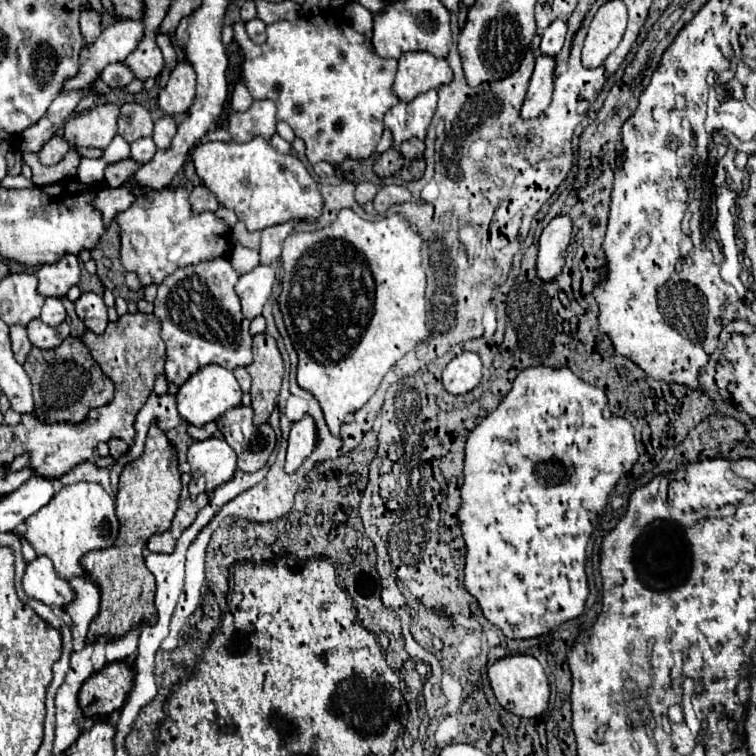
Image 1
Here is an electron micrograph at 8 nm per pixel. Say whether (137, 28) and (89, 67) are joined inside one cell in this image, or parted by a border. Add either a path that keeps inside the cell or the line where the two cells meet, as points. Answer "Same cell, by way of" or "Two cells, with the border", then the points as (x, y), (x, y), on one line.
Same cell, by way of (113, 47)

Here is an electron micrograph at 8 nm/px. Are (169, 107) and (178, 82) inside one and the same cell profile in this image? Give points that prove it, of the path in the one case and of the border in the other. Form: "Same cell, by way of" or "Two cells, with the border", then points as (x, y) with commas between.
Same cell, by way of (176, 95)

